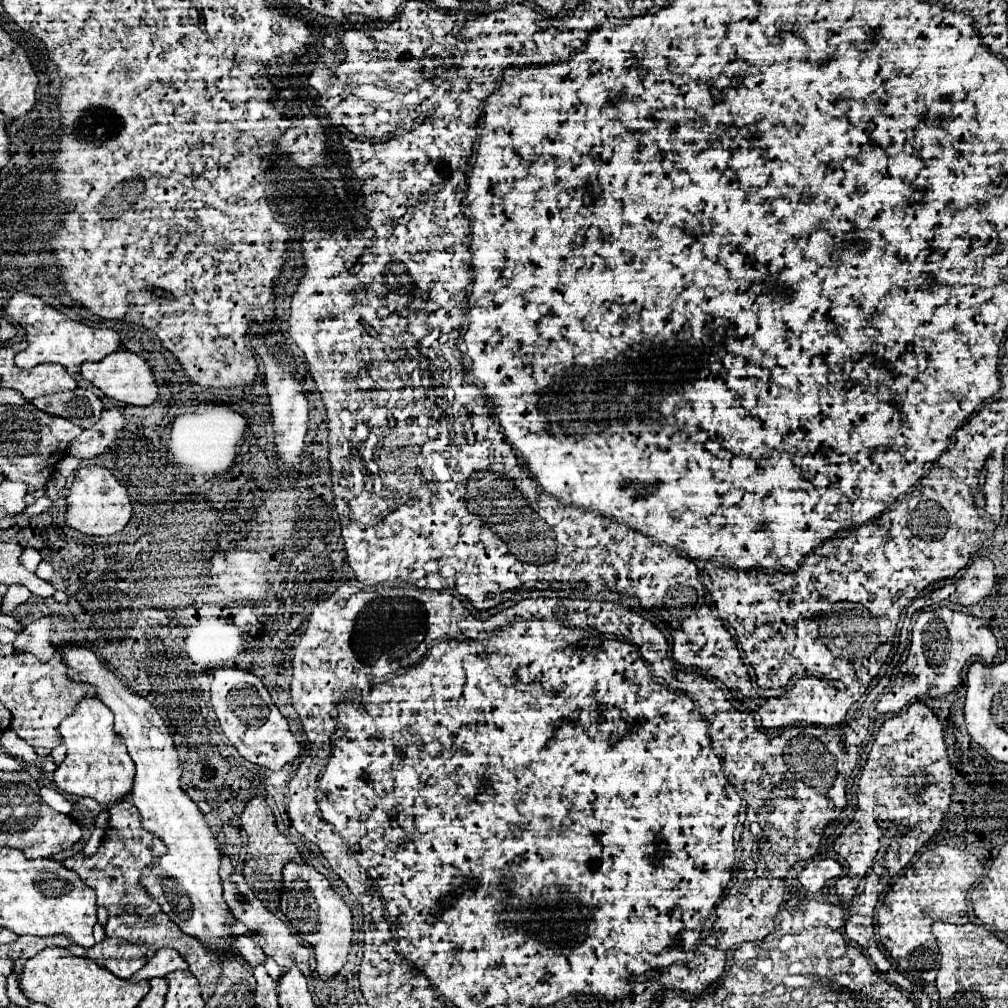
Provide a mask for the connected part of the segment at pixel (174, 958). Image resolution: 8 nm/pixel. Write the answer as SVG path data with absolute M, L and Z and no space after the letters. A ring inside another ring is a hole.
M162 947L162 949L156 951L154 957L148 959L148 963L146 963L140 971L136 971L136 973L130 977L130 981L138 983L138 981L142 981L142 979L166 977L168 973L172 973L172 971L176 971L176 969L188 971L188 965L186 965L184 957L182 957L176 949L172 949L172 947Z

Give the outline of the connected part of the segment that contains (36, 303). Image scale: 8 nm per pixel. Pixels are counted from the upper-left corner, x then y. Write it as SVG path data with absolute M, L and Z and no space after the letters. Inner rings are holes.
M16 291L4 305L4 311L12 317L12 321L20 323L26 329L28 349L16 355L16 365L20 369L32 369L40 363L60 363L62 367L78 367L86 361L100 361L108 353L120 349L120 335L114 329L106 327L88 327L84 323L72 321L68 315L58 311L56 307L46 305L40 297L28 295L24 291Z

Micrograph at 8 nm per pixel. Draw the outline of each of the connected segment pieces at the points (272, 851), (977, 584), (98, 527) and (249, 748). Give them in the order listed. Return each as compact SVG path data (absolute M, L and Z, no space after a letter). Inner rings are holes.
M256 795L252 797L242 813L242 829L248 835L248 853L246 853L246 861L244 861L244 879L248 881L248 885L256 885L252 887L252 891L256 893L256 897L270 909L276 911L278 909L278 901L280 901L280 889L282 889L282 865L286 865L286 861L300 861L298 849L296 845L292 845L290 839L286 839L274 821L274 813L268 807L266 799Z
M986 557L974 559L958 579L952 583L954 593L948 601L956 605L974 605L986 595L990 595L994 587L994 563Z
M86 465L76 471L74 483L66 497L66 523L86 535L114 535L120 533L132 519L132 503L126 487L112 475L110 469Z
M218 667L212 681L212 709L220 721L226 741L232 743L242 757L266 769L280 769L282 765L294 761L302 747L290 731L286 717L272 703L264 683L250 671L236 667ZM234 723L242 725L234 725Z

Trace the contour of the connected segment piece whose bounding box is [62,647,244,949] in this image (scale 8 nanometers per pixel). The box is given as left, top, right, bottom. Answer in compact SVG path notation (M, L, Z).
M64 647L62 651L64 655L64 663L68 665L68 673L70 677L74 677L76 681L84 681L84 683L90 683L96 687L96 697L108 705L108 709L114 713L114 729L116 733L124 739L126 747L128 747L128 753L136 765L136 777L134 777L134 787L132 787L132 793L130 793L130 799L132 803L136 805L136 809L140 811L142 815L142 825L156 833L166 845L168 845L168 863L174 871L174 875L170 877L162 877L162 871L154 871L154 873L148 873L142 877L142 885L146 887L146 891L162 905L162 911L164 913L170 913L170 919L188 935L192 937L198 937L200 941L204 941L210 949L222 949L226 947L226 941L236 935L244 935L244 933L238 933L238 927L236 927L236 919L232 919L232 927L226 927L228 919L226 919L226 913L228 913L228 905L222 897L222 887L220 887L220 875L218 875L218 869L220 869L220 853L218 853L218 841L214 839L214 835L210 833L200 809L196 807L196 803L182 791L180 787L180 763L178 763L178 757L176 757L176 745L172 741L172 735L164 723L164 719L160 717L160 713L140 695L136 695L134 691L126 689L114 673L110 673L100 661L98 657L90 651L90 649L74 649L74 647Z

